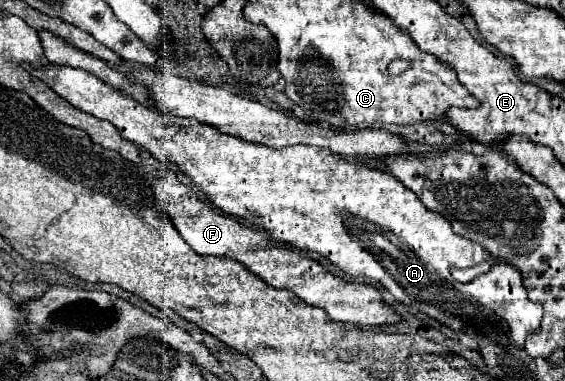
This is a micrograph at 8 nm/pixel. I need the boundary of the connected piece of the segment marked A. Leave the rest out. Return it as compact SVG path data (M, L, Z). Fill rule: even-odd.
M25 63L23 67L33 77L47 83L73 107L91 113L97 119L111 121L117 127L119 135L127 141L145 147L153 157L161 161L175 163L187 177L195 181L195 185L207 195L213 205L217 205L231 217L241 217L261 227L273 241L285 241L299 249L305 247L307 251L317 251L347 275L363 275L381 283L385 291L389 291L399 303L437 319L453 331L475 331L477 337L483 337L487 341L519 347L523 347L525 335L537 331L541 323L541 307L537 307L537 303L529 303L525 287L521 283L521 273L507 263L493 263L491 271L473 279L473 283L457 283L449 273L449 265L471 267L473 263L481 263L485 259L485 251L481 251L481 245L469 243L469 239L461 239L457 233L453 233L445 217L427 211L417 195L413 195L413 191L409 191L393 175L371 169L365 163L339 159L323 147L293 145L271 149L221 135L217 129L205 123L197 123L197 119L181 119L165 115L165 111L157 111L157 107L141 105L131 95L125 95L123 91L103 83L85 69L73 69L53 63L47 63L39 69L33 69L33 65L29 63Z

